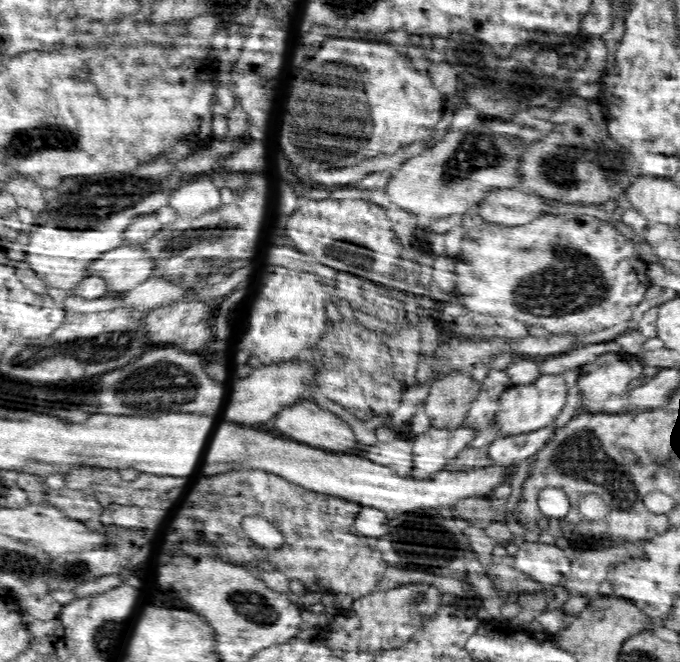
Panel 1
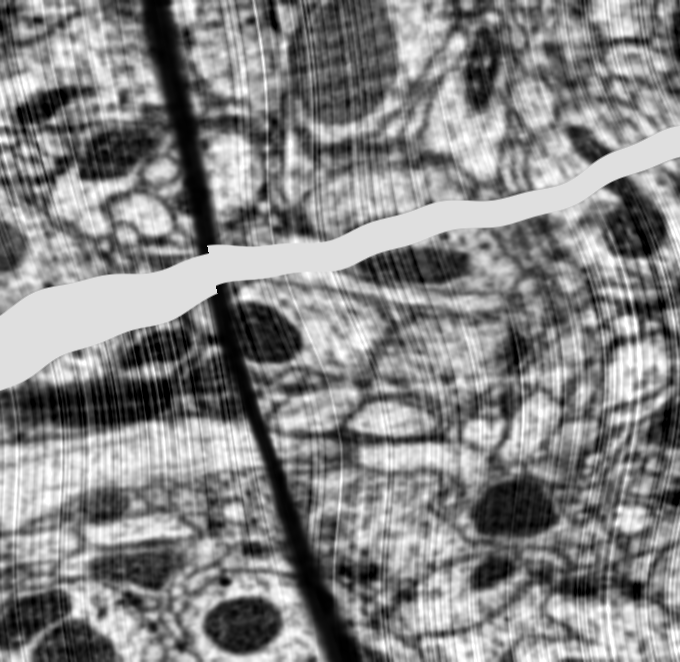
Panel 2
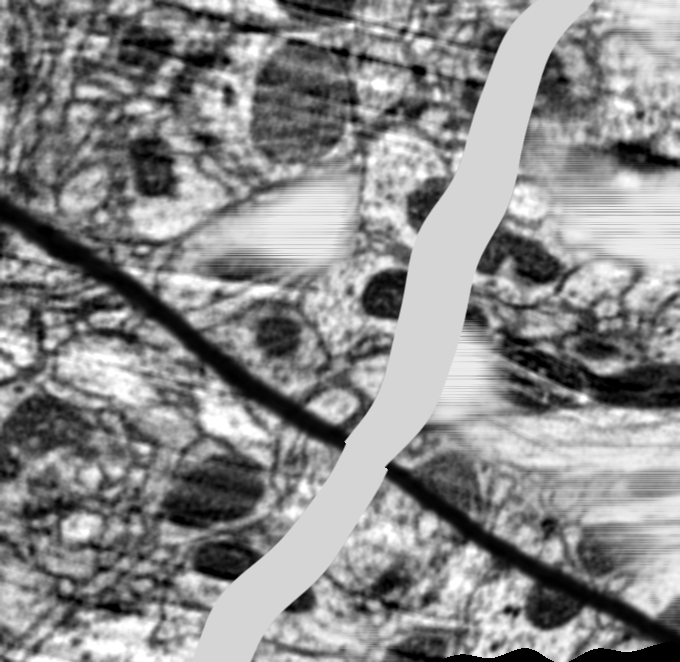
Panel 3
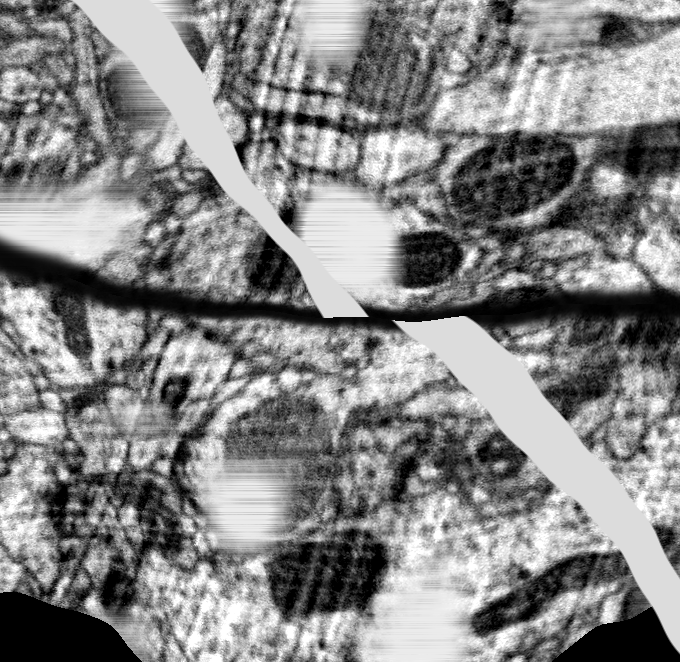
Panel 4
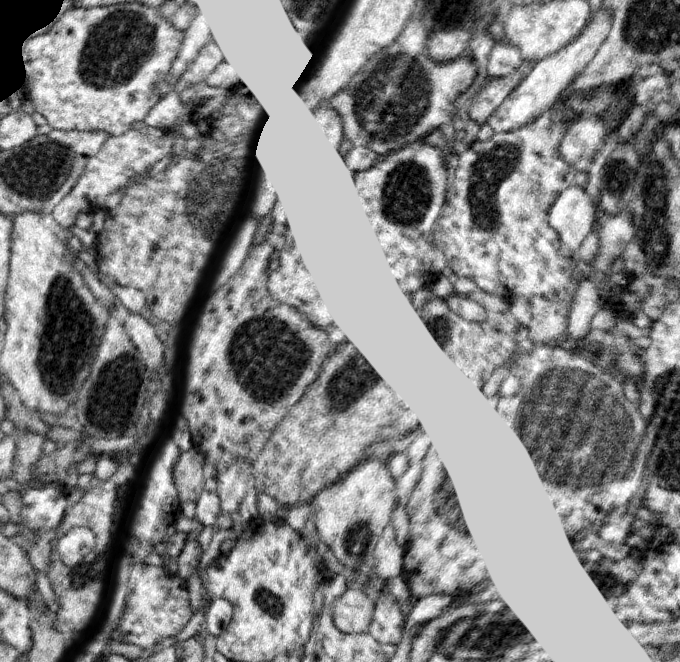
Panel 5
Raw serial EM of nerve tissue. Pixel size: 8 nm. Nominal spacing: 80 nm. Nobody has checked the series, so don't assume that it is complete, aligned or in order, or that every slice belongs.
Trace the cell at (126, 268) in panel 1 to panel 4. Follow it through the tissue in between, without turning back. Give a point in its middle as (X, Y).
(593, 278)

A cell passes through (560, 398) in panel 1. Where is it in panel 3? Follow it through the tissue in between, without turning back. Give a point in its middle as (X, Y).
(111, 366)

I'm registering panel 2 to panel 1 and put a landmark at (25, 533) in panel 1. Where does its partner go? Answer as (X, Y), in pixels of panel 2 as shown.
(143, 535)

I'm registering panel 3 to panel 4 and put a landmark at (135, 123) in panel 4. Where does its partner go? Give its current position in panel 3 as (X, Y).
(209, 466)

